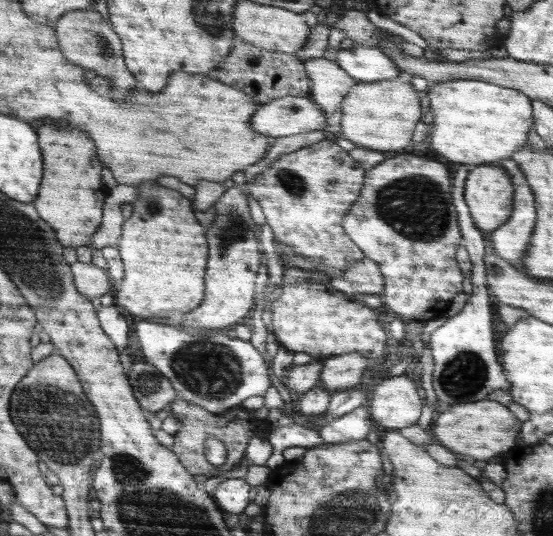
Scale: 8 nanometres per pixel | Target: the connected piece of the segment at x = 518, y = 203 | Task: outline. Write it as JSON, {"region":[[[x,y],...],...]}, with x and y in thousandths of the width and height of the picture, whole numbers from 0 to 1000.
{"region":[[[928,295],[910,299],[908,304],[901,308],[915,313],[924,330],[928,330],[931,349],[929,396],[919,414],[902,424],[901,429],[888,433],[888,466],[901,478],[906,478],[910,485],[928,494],[929,500],[946,506],[948,493],[944,485],[951,481],[951,474],[957,472],[958,451],[966,440],[966,425],[971,422],[969,371],[966,356],[953,336],[951,323],[931,304]]]}

